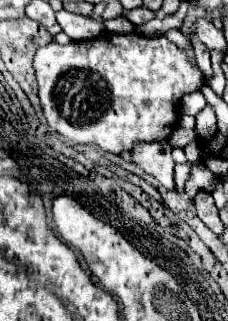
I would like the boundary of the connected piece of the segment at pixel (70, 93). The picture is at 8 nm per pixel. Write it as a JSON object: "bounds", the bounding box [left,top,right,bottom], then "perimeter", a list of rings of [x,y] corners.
{"bounds":[34,31,204,155],"perimeter":[[[106,31],[92,41],[70,41],[68,45],[58,45],[52,41],[36,51],[34,69],[40,87],[40,103],[44,105],[48,125],[72,143],[92,143],[116,155],[132,149],[136,141],[168,139],[178,121],[182,95],[198,91],[204,85],[202,73],[190,65],[184,51],[162,35],[116,35]]]}

